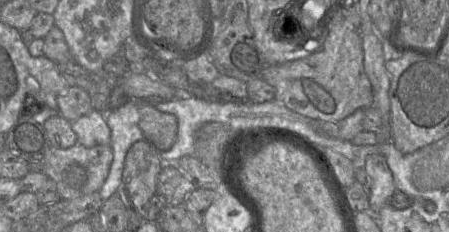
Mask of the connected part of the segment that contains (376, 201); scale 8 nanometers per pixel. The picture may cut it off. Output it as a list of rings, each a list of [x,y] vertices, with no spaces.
[[[381,154],[369,155],[365,160],[364,169],[371,180],[370,212],[377,214],[395,191],[393,175],[385,157]]]

